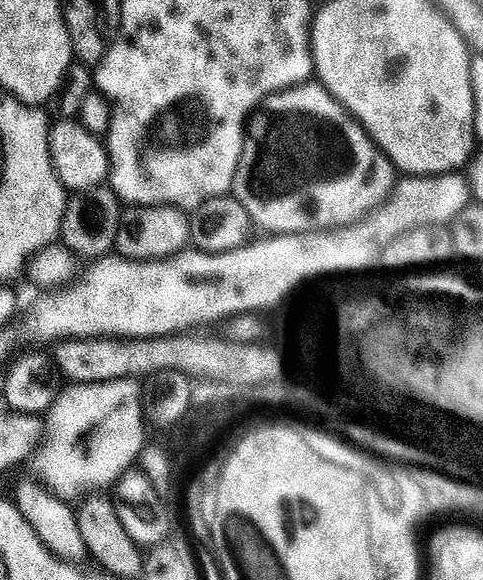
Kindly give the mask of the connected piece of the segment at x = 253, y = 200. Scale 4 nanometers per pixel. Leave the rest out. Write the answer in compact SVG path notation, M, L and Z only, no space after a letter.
M309 81L299 87L289 87L286 91L279 91L277 95L270 96L270 98L264 100L262 109L257 110L255 114L249 118L244 136L244 152L242 153L240 164L236 170L236 179L232 182L232 191L237 201L246 209L246 213L250 213L253 224L255 224L259 230L260 227L264 230L261 232L271 233L273 236L290 235L299 237L309 233L319 233L329 229L344 229L349 225L356 225L356 222L358 222L364 214L363 219L369 213L375 212L376 209L384 203L388 195L391 194L397 180L397 168L393 167L392 160L377 147L371 135L348 114L345 107L319 82Z

